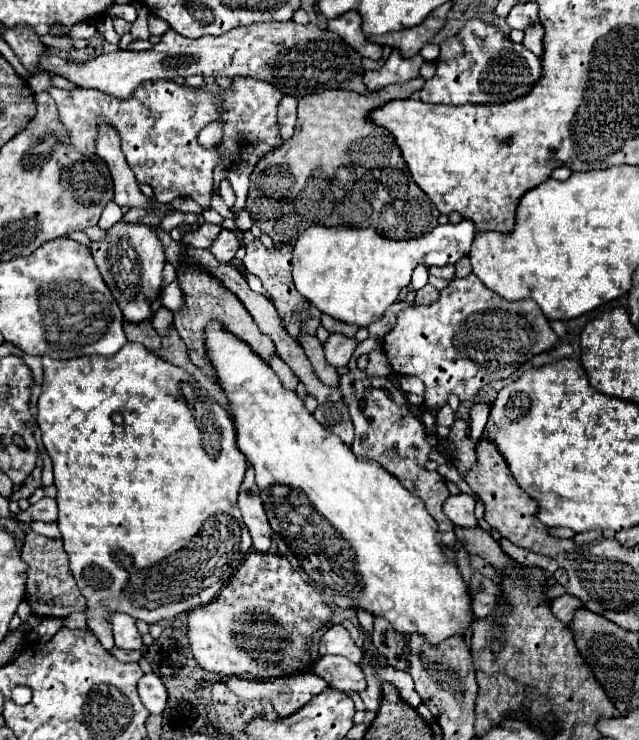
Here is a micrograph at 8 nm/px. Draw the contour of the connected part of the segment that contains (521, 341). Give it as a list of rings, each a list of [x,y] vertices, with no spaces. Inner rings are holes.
[[[469,275],[463,279],[453,279],[449,287],[445,287],[439,299],[427,307],[407,307],[397,313],[397,321],[391,331],[383,337],[383,351],[395,373],[399,375],[415,375],[425,385],[425,405],[443,407],[447,403],[447,395],[455,393],[461,401],[473,401],[477,391],[497,379],[509,377],[515,369],[519,369],[525,361],[535,355],[553,349],[557,343],[557,335],[549,327],[547,317],[541,307],[533,299],[523,301],[507,301],[487,289],[477,275]]]

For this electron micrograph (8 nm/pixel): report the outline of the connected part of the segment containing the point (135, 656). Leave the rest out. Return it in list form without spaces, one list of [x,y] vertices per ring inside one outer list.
[[[113,647],[111,651],[109,651],[111,655],[115,655],[115,659],[117,661],[121,661],[121,663],[129,663],[129,661],[139,661],[141,657],[143,657],[143,653],[141,651],[123,651],[123,649],[117,649],[117,647]]]

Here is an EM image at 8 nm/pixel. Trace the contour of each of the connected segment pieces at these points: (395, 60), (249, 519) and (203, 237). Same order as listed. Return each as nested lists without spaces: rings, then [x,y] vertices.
[[[397,49],[391,51],[387,63],[377,71],[367,71],[363,81],[371,91],[379,91],[393,83],[405,83],[419,77],[419,67],[425,63],[421,55],[405,59]]]
[[[247,467],[245,479],[243,479],[241,489],[239,489],[239,509],[243,513],[245,525],[251,531],[253,547],[257,551],[261,551],[261,553],[269,551],[269,547],[271,547],[271,533],[273,531],[269,527],[267,515],[265,515],[265,509],[263,509],[263,503],[261,503],[257,485],[255,485],[255,473],[249,467]]]
[[[203,223],[197,231],[191,231],[183,237],[185,243],[189,243],[191,247],[201,247],[201,249],[207,249],[211,247],[211,243],[215,241],[215,237],[219,235],[221,227],[219,225],[209,225],[209,223]]]

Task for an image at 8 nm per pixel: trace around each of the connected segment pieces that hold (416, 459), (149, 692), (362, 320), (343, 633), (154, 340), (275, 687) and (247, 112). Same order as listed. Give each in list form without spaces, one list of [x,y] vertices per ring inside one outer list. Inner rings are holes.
[[[351,367],[345,375],[341,375],[339,389],[345,395],[345,403],[355,425],[355,441],[351,445],[351,451],[359,457],[377,461],[385,471],[397,477],[405,489],[421,497],[427,511],[439,525],[443,545],[453,549],[455,545],[453,523],[443,513],[443,503],[447,501],[449,491],[439,473],[427,471],[423,467],[423,463],[429,461],[429,451],[433,451],[435,447],[429,445],[421,421],[409,411],[403,391],[397,385],[393,385],[391,379],[369,377],[365,371],[359,371],[357,367]]]
[[[147,673],[137,681],[137,693],[149,713],[155,713],[155,715],[163,713],[167,705],[167,689],[155,673]]]
[[[463,219],[457,225],[437,225],[433,231],[417,237],[417,239],[387,239],[379,235],[375,229],[357,229],[357,227],[307,227],[293,247],[293,281],[297,291],[309,299],[321,313],[327,313],[339,321],[355,323],[359,327],[367,327],[371,321],[377,321],[383,311],[397,301],[397,295],[403,287],[411,283],[413,269],[421,263],[425,267],[445,267],[455,265],[461,257],[465,257],[471,249],[475,237],[475,227],[471,221]]]
[[[331,625],[319,641],[319,655],[343,655],[359,665],[363,659],[363,649],[351,641],[351,635],[343,625]]]
[[[125,321],[125,335],[129,341],[139,341],[141,345],[145,345],[149,351],[157,353],[161,349],[161,337],[157,335],[157,331],[153,329],[151,321],[141,321],[141,323],[131,323]]]
[[[315,673],[291,675],[291,679],[275,679],[275,683],[251,683],[251,681],[237,683],[241,697],[269,699],[279,719],[299,711],[327,687],[327,683]]]
[[[47,71],[31,75],[29,85],[35,93],[47,91],[55,99],[73,147],[85,155],[95,155],[97,115],[105,115],[121,137],[123,153],[137,183],[151,185],[155,201],[159,203],[171,203],[177,197],[191,197],[203,209],[209,209],[213,195],[213,169],[217,163],[229,159],[231,163],[245,161],[257,165],[269,151],[283,145],[277,125],[277,105],[283,99],[283,93],[259,79],[235,77],[233,89],[221,89],[219,95],[177,85],[173,81],[145,81],[131,97],[119,99],[85,87],[57,89],[51,83],[53,75],[55,73]],[[213,121],[222,122],[223,139],[215,147],[205,149],[197,143],[197,135]]]

